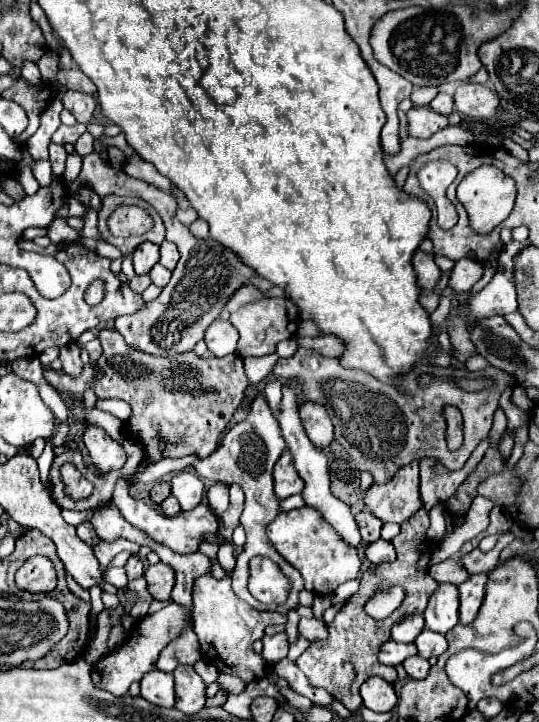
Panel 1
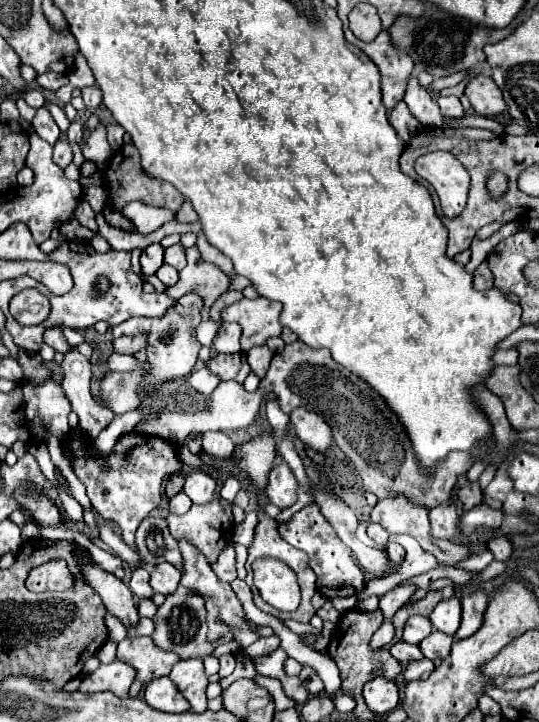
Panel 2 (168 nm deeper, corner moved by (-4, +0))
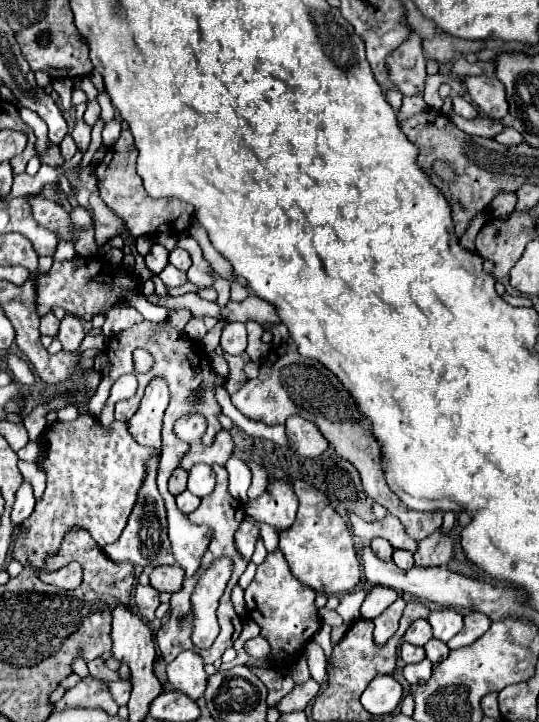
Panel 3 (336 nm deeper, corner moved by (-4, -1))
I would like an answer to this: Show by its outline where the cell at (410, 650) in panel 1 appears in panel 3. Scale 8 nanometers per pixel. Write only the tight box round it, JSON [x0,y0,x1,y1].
[400,642,426,664]

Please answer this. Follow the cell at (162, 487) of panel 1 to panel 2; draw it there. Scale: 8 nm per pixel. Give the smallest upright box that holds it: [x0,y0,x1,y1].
[166,473,184,497]

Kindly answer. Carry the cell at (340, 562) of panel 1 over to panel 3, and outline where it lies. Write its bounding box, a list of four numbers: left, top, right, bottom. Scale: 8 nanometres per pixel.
[280,480,360,594]

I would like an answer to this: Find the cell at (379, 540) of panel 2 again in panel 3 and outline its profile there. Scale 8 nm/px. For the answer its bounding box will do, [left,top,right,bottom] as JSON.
[370,538,392,560]

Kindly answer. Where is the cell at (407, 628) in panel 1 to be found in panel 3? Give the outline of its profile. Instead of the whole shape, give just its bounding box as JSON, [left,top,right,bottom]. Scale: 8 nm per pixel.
[404,618,432,646]

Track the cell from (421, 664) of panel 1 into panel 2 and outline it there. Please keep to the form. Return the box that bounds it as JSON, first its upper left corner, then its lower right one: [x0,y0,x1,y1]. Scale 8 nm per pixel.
[404,659,434,681]

